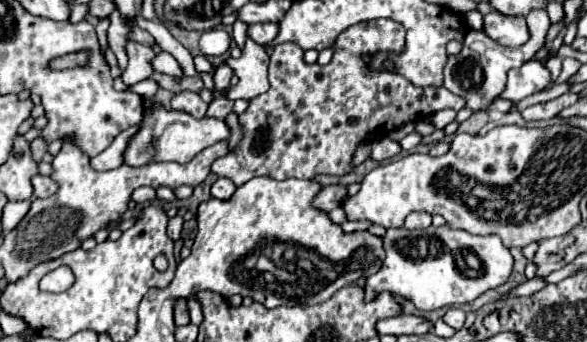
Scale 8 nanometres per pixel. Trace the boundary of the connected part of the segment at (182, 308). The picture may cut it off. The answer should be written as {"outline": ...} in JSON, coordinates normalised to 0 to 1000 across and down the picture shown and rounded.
{"outline":[[[302,874],[298,880],[298,950],[319,950],[322,944],[322,909],[319,909],[319,880]]]}

